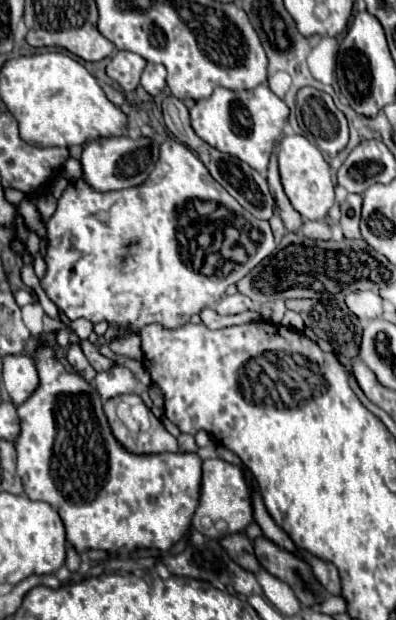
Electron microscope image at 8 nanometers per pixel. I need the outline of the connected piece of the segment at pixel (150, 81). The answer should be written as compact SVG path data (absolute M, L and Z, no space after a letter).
M147 64L141 74L141 86L151 94L159 94L165 88L165 66L163 64Z

